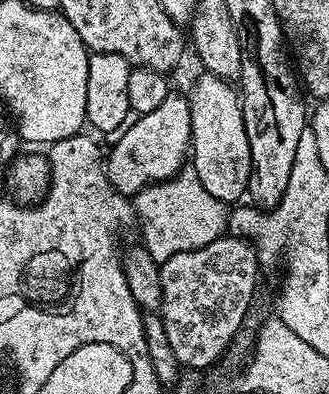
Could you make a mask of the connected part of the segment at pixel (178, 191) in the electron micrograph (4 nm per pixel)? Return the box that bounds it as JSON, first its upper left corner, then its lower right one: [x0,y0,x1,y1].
[132,167,227,263]

